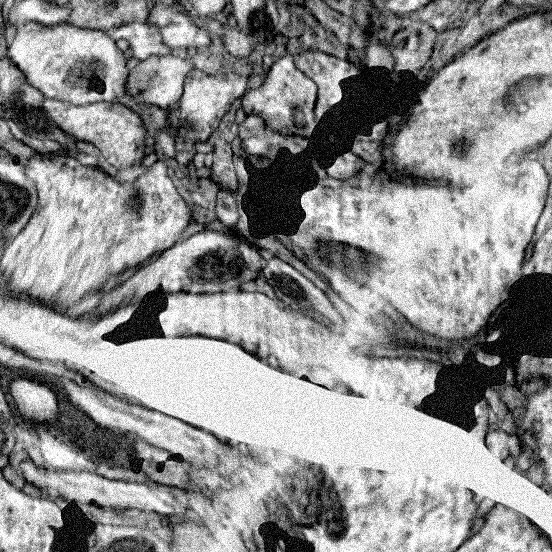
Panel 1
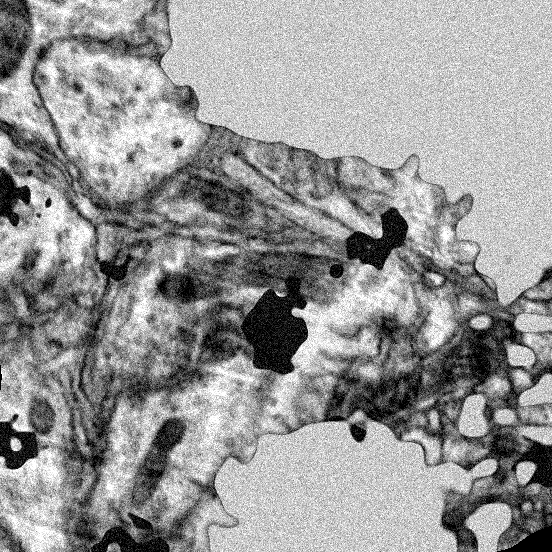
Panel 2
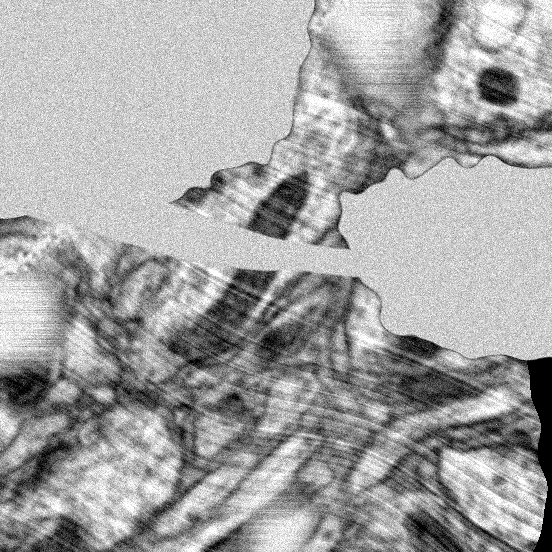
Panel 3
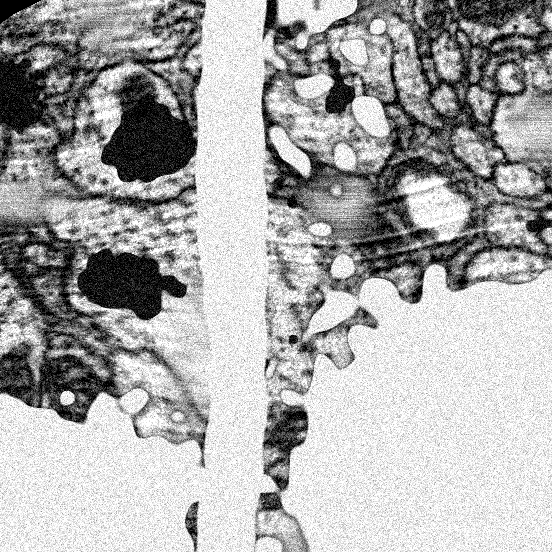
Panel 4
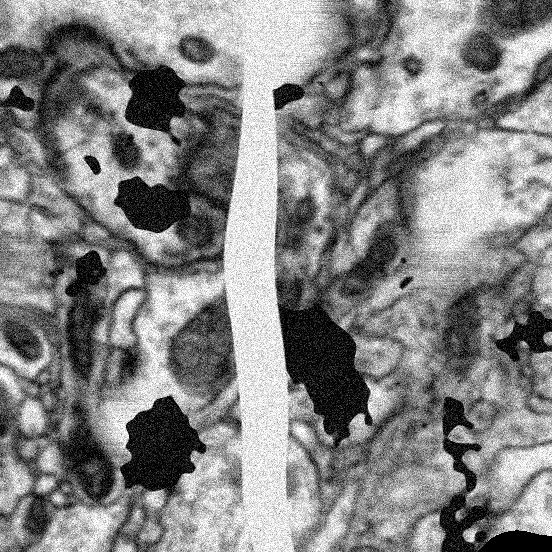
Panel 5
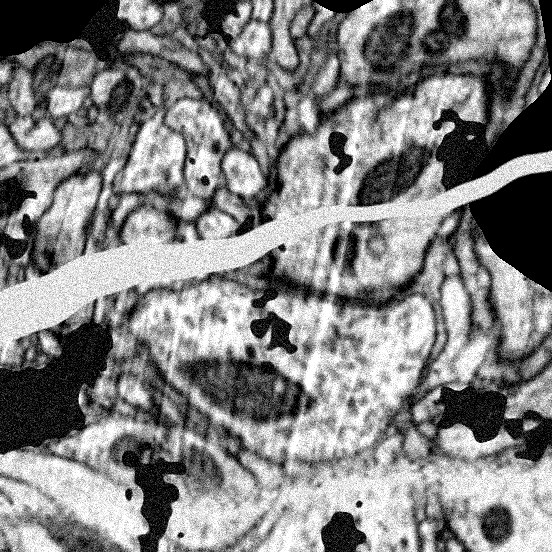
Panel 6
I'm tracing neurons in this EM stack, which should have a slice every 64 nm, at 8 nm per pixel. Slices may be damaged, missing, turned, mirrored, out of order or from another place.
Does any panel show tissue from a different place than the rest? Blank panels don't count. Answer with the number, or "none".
4

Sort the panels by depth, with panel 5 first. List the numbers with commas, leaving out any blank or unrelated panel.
5, 2, 3, 6, 1

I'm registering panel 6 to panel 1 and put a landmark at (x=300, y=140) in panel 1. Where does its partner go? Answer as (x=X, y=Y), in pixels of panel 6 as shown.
(x=176, y=208)

